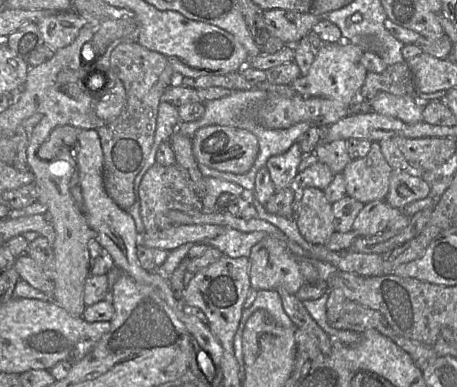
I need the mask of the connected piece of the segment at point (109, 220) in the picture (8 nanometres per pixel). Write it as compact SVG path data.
M64 125L55 128L48 139L38 150L39 158L51 160L57 157L62 148L74 147L74 155L77 162L79 175L79 186L83 196L82 210L85 213L89 226L96 233L96 240L107 250L113 258L114 265L122 269L138 283L152 287L155 292L167 303L175 312L176 316L182 321L188 332L196 339L199 347L206 351L217 370L221 370L221 360L223 357L223 347L210 330L208 324L203 323L196 316L188 315L184 312L184 301L177 299L172 291L169 278L164 277L157 271L147 271L140 265L137 258L137 245L139 244L139 234L136 230L134 218L125 210L121 209L108 195L103 183L103 149L97 129L82 129L71 125Z

